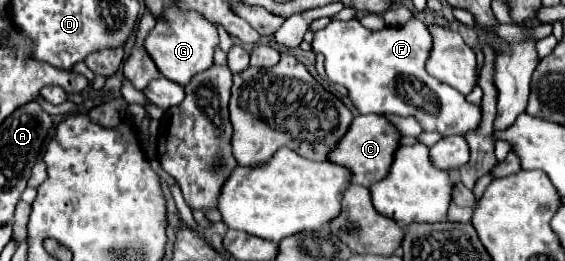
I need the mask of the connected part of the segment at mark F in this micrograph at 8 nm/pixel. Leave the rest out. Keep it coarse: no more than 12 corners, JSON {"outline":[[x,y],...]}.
{"outline":[[417,18],[315,32],[329,80],[359,114],[413,116],[465,136],[481,106],[425,72]]}

